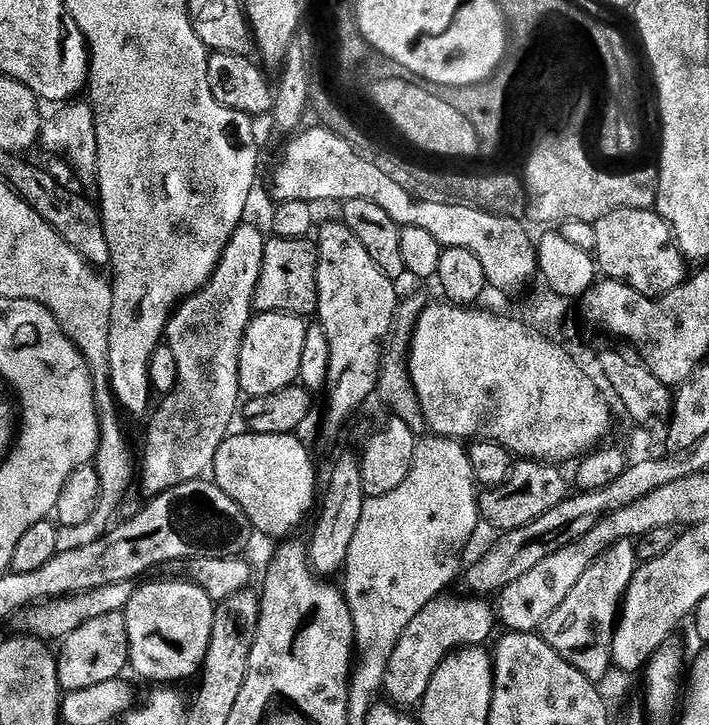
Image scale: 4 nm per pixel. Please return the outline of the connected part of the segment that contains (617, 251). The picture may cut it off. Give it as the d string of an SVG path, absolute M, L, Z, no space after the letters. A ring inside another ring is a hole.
M619 208L596 221L594 259L609 280L621 280L650 297L666 296L685 283L683 253L674 243L671 226L659 212L646 208Z

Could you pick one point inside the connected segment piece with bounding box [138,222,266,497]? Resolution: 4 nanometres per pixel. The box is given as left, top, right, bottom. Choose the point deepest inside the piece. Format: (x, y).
(205, 331)

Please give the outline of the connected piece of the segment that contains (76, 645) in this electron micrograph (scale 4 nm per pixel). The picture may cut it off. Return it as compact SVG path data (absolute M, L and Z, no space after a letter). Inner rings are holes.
M123 612L102 614L102 618L90 618L78 630L74 630L58 644L56 665L60 687L65 693L86 690L100 682L118 679L125 675L129 667L128 631Z

